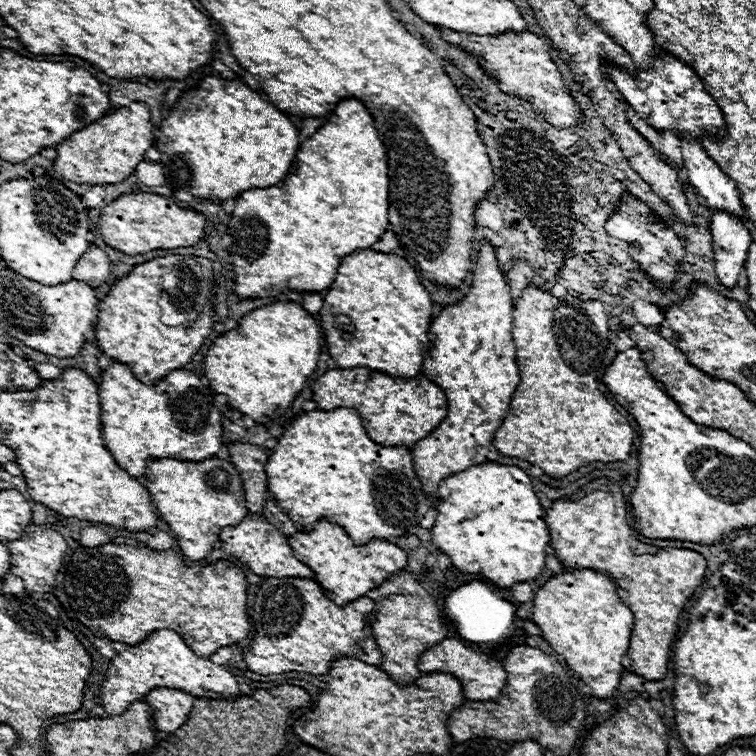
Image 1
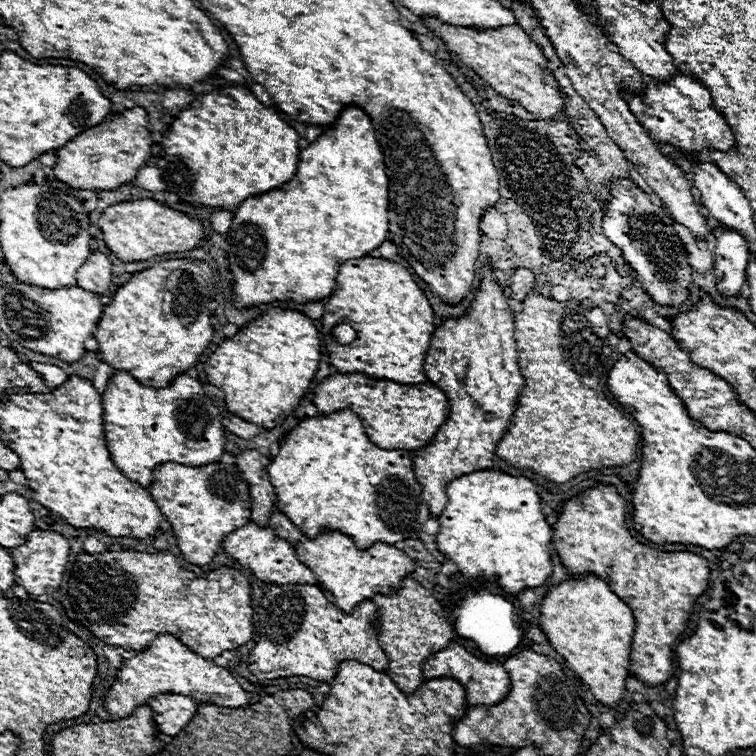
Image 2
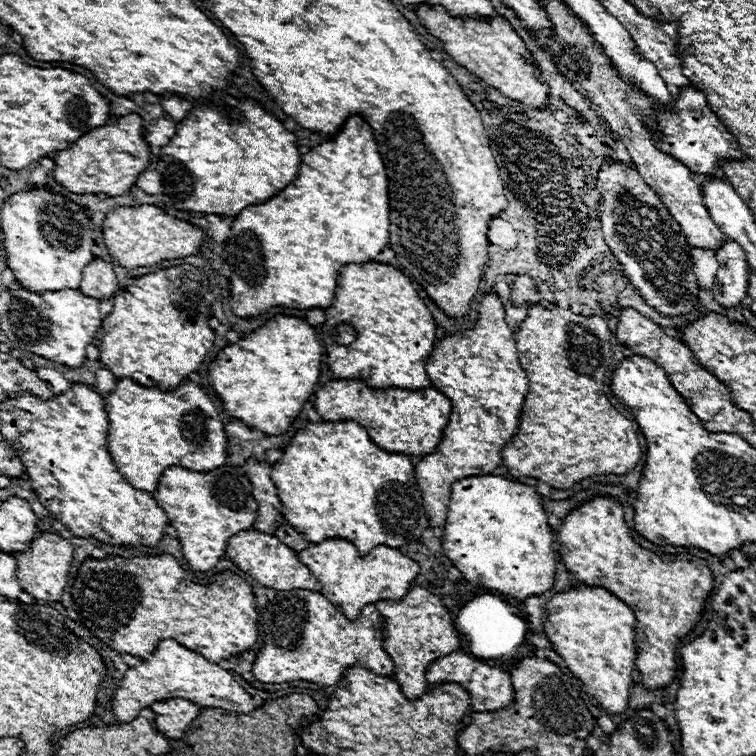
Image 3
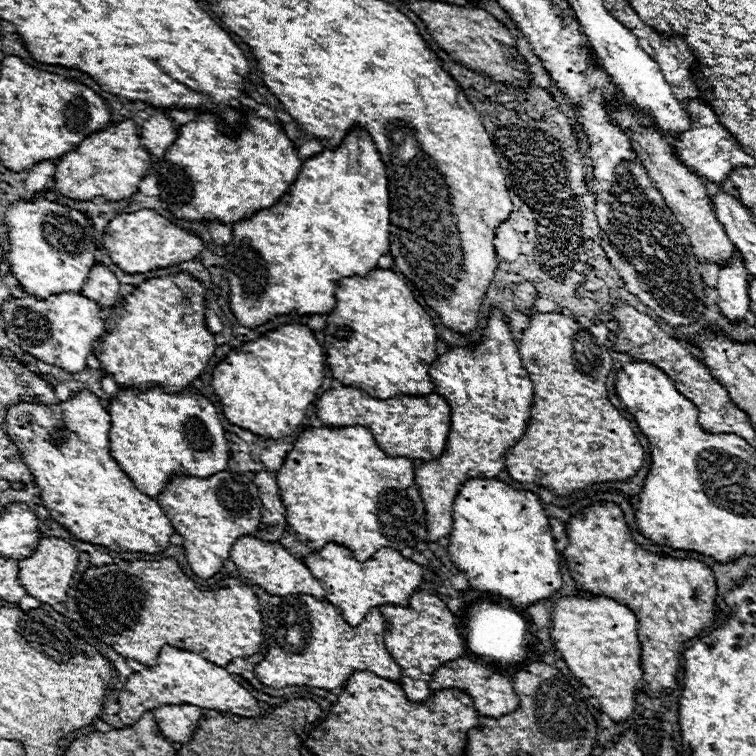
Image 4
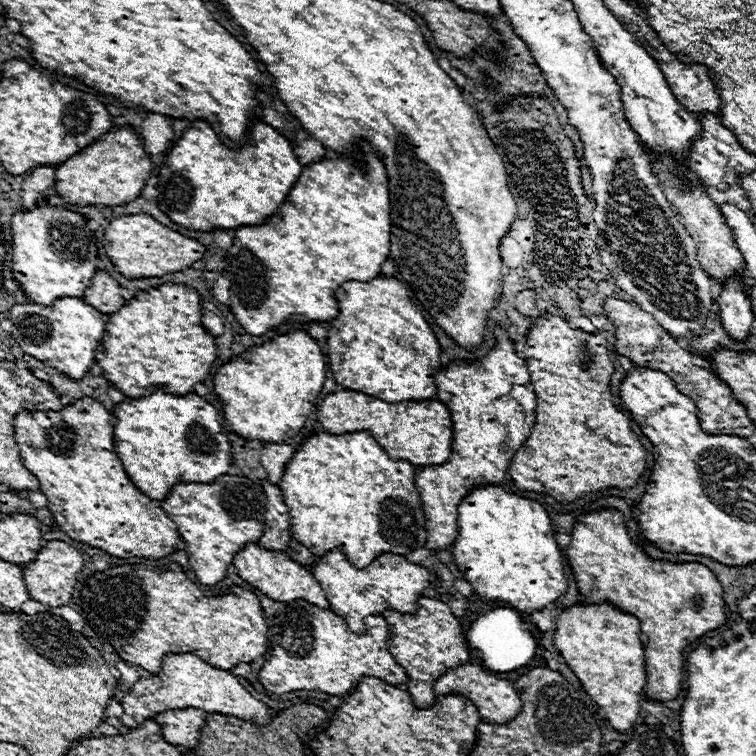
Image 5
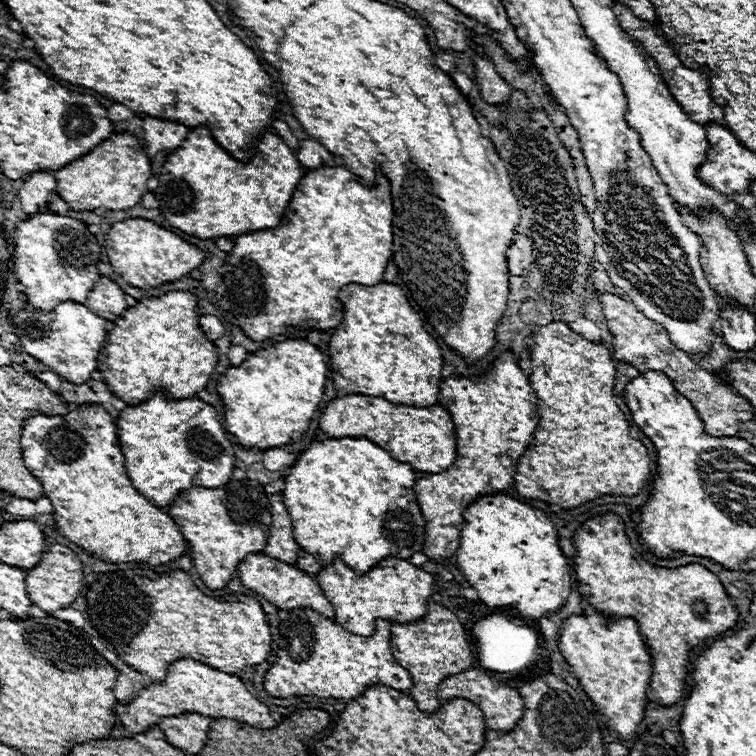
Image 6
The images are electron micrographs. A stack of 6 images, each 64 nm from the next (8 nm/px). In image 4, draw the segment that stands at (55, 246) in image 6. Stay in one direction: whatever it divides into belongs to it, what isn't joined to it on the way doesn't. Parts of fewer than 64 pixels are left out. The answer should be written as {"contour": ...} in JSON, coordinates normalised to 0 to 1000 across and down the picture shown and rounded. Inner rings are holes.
{"contour":[[[58,257],[42,265],[21,265],[8,275],[5,296],[11,299],[11,349],[29,384],[48,392],[63,394],[79,386],[106,386],[119,354],[124,352],[124,315],[119,291],[111,280],[98,278],[87,270],[66,267]]]}

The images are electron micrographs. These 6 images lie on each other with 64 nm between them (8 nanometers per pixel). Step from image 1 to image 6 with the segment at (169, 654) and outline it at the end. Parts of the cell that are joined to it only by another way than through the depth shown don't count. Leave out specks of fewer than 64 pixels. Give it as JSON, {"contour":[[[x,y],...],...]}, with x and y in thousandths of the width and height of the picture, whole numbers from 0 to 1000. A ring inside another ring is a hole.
{"contour":[[[233,873],[222,881],[220,897],[214,902],[201,902],[198,907],[190,907],[169,931],[167,944],[161,947],[161,958],[169,968],[185,971],[196,960],[209,958],[217,947],[235,947],[243,942],[262,942],[278,950],[307,950],[315,955],[323,955],[328,960],[339,963],[360,963],[365,955],[357,947],[354,934],[341,929],[325,907],[317,902],[315,894],[291,889],[286,884],[278,884],[262,873]]]}

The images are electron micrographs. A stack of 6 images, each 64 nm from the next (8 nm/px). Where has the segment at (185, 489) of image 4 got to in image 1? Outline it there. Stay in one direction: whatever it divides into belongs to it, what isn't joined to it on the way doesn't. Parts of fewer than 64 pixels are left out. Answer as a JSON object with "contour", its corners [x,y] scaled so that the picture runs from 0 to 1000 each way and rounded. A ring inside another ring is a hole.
{"contour":[[[206,606],[196,611],[188,640],[198,648],[198,659],[204,659],[201,664],[214,688],[228,698],[235,725],[251,741],[272,738],[288,720],[291,701],[296,696],[312,696],[328,680],[315,622],[291,606],[275,606],[267,611]]]}

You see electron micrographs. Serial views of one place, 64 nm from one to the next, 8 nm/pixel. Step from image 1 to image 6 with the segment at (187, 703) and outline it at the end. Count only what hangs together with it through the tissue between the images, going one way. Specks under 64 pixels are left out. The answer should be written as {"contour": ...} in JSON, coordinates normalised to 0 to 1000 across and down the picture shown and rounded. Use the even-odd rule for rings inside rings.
{"contour":[[[238,944],[238,950],[214,950],[214,955],[209,955],[220,981],[230,984],[246,997],[262,997],[267,992],[278,958],[280,950],[262,944]]]}

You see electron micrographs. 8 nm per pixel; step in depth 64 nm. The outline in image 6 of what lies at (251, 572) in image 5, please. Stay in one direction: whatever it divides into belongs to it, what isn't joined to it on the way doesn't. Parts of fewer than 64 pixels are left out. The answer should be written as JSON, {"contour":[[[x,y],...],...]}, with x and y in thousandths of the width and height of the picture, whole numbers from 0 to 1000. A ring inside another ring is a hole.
{"contour":[[[347,730],[328,733],[315,746],[315,765],[325,778],[347,786],[354,796],[360,796],[368,804],[376,804],[376,807],[384,807],[384,804],[392,804],[392,802],[413,804],[413,807],[418,807],[418,810],[423,810],[423,812],[429,812],[434,817],[442,817],[442,804],[431,794],[431,788],[423,780],[421,770],[415,765],[410,765],[405,757],[394,754],[392,749],[384,749],[378,743],[368,743],[365,738],[357,738],[352,733],[347,733]]]}

